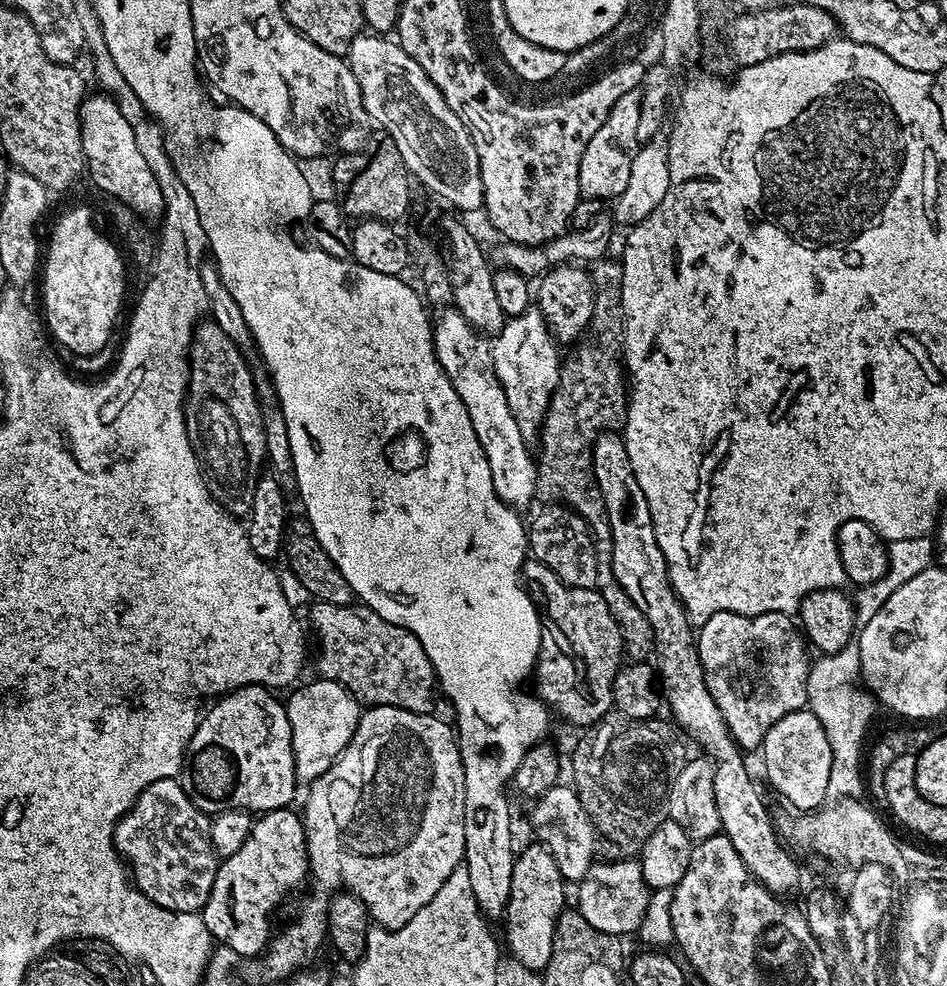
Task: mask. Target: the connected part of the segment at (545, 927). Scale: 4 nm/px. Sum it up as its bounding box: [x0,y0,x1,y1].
[503,842,566,970]

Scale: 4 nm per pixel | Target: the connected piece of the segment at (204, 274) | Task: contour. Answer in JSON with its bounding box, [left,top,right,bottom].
[200,265,297,495]

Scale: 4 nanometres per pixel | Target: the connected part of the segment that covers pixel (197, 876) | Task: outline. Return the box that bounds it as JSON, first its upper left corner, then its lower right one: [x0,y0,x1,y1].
[114,779,218,913]

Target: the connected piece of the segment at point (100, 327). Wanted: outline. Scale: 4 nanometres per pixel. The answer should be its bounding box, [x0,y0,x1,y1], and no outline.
[42,208,124,356]

